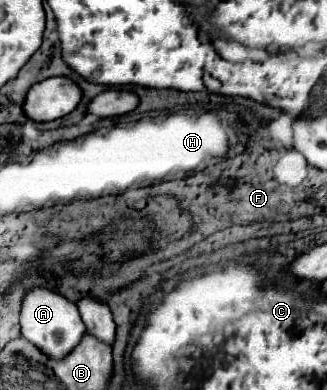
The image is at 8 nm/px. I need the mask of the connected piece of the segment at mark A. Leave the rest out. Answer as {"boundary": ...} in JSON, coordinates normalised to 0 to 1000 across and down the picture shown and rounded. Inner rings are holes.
{"boundary":[[[101,738],[70,764],[64,856],[89,877],[101,877],[138,913],[156,913],[156,923],[187,923],[187,913],[205,913],[205,903],[217,903],[229,882],[242,882],[260,856],[260,836],[248,826],[235,785],[205,764],[138,738]]]}

